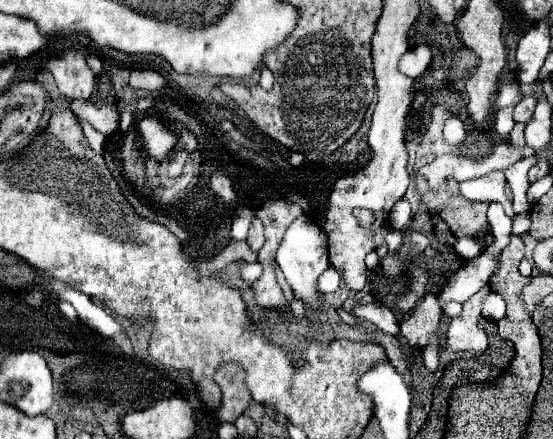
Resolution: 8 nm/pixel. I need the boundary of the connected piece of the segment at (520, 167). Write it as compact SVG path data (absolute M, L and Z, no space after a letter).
M537 156L525 158L525 160L513 164L511 168L505 170L507 182L511 184L511 190L513 190L513 204L515 204L515 212L517 212L517 214L530 209L526 197L527 189L530 186L527 179L527 173L529 172L529 168L531 168L535 162L537 162Z

